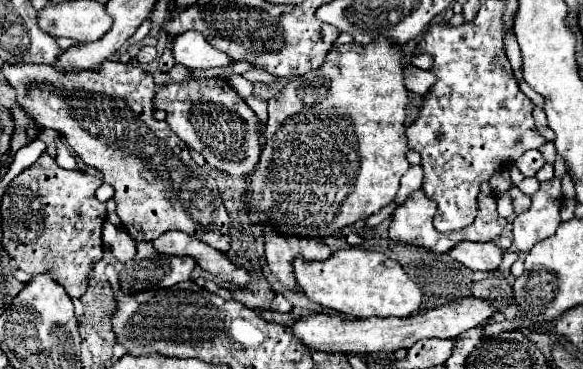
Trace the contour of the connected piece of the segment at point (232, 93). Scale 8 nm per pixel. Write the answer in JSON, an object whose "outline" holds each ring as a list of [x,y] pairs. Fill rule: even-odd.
{"outline":[[[189,79],[183,83],[165,83],[155,93],[153,107],[167,113],[167,125],[171,131],[185,141],[187,147],[203,153],[205,161],[213,169],[229,177],[245,177],[255,169],[261,155],[261,121],[227,79]]]}

